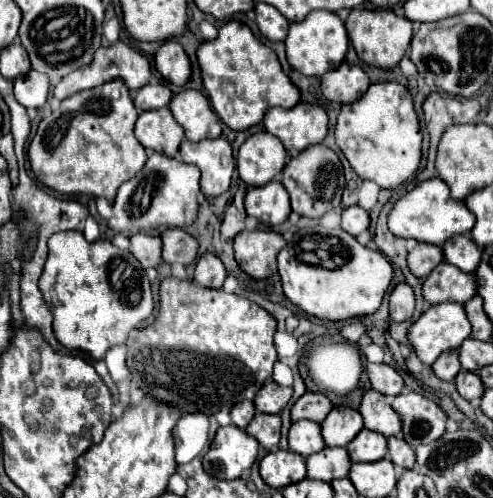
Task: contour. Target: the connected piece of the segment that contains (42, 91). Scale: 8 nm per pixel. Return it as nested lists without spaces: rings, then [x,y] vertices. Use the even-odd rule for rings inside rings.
[[[31,70],[25,76],[15,78],[15,98],[25,108],[41,108],[49,96],[49,78]]]

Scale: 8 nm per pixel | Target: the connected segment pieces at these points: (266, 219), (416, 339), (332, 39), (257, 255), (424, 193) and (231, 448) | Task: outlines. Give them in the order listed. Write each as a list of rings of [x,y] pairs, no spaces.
[[[277,180],[261,188],[247,188],[245,210],[249,216],[259,218],[261,224],[267,224],[267,226],[281,224],[291,214],[289,194]]]
[[[461,304],[431,306],[409,328],[409,342],[425,364],[433,364],[449,348],[459,348],[465,338],[469,338],[469,320]]]
[[[313,10],[303,22],[291,24],[285,46],[287,46],[287,60],[295,70],[299,70],[305,76],[321,76],[341,66],[349,48],[349,38],[341,18],[335,12]]]
[[[243,230],[233,240],[235,260],[251,278],[269,278],[277,272],[277,254],[285,238],[273,230]]]
[[[429,178],[417,184],[411,192],[401,196],[389,212],[389,230],[401,238],[415,238],[419,242],[443,246],[455,234],[469,234],[473,228],[473,212],[463,200],[455,200],[449,194],[449,186],[441,178]]]
[[[223,426],[217,430],[209,452],[203,456],[205,472],[219,480],[235,480],[255,464],[259,442],[247,436],[237,426]]]

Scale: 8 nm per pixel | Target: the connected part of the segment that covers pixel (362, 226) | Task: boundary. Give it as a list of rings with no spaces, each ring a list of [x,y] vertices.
[[[349,206],[343,210],[341,228],[353,236],[359,236],[369,228],[369,214],[361,206]]]

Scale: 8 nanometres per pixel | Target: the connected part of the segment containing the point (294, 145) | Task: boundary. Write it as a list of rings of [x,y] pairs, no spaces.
[[[299,102],[291,110],[269,108],[263,124],[265,130],[277,136],[285,146],[285,150],[291,154],[299,154],[307,146],[321,144],[329,130],[327,112],[319,104],[303,104],[303,102]]]

